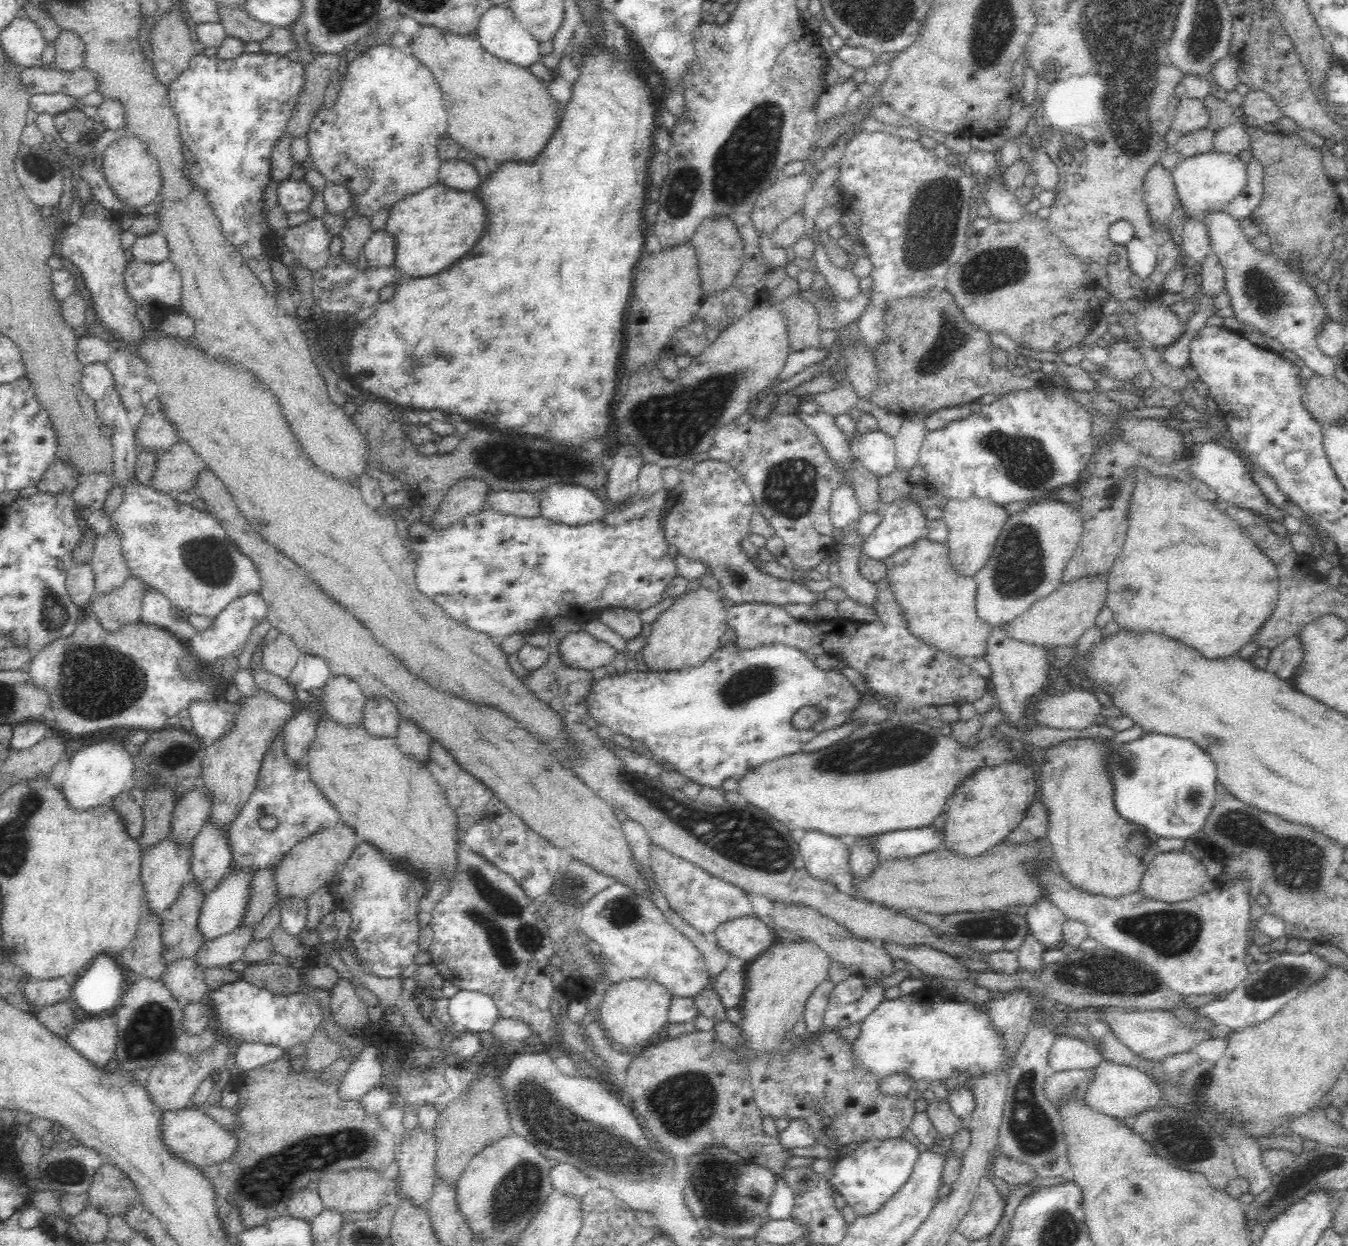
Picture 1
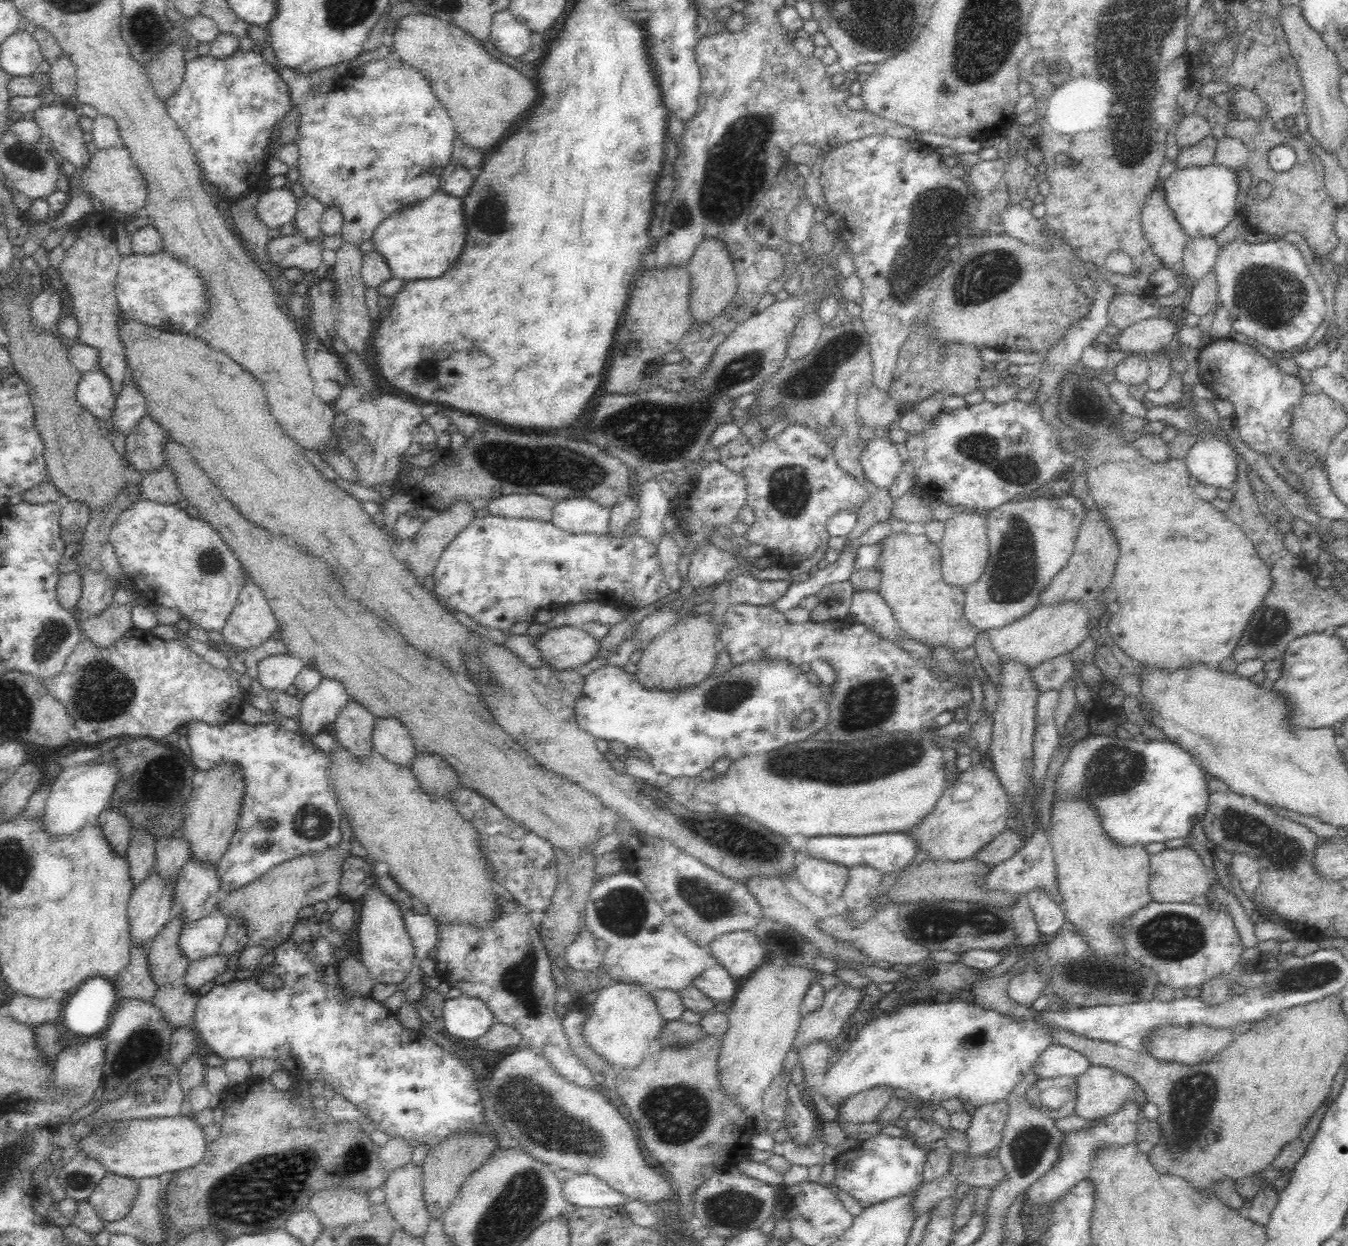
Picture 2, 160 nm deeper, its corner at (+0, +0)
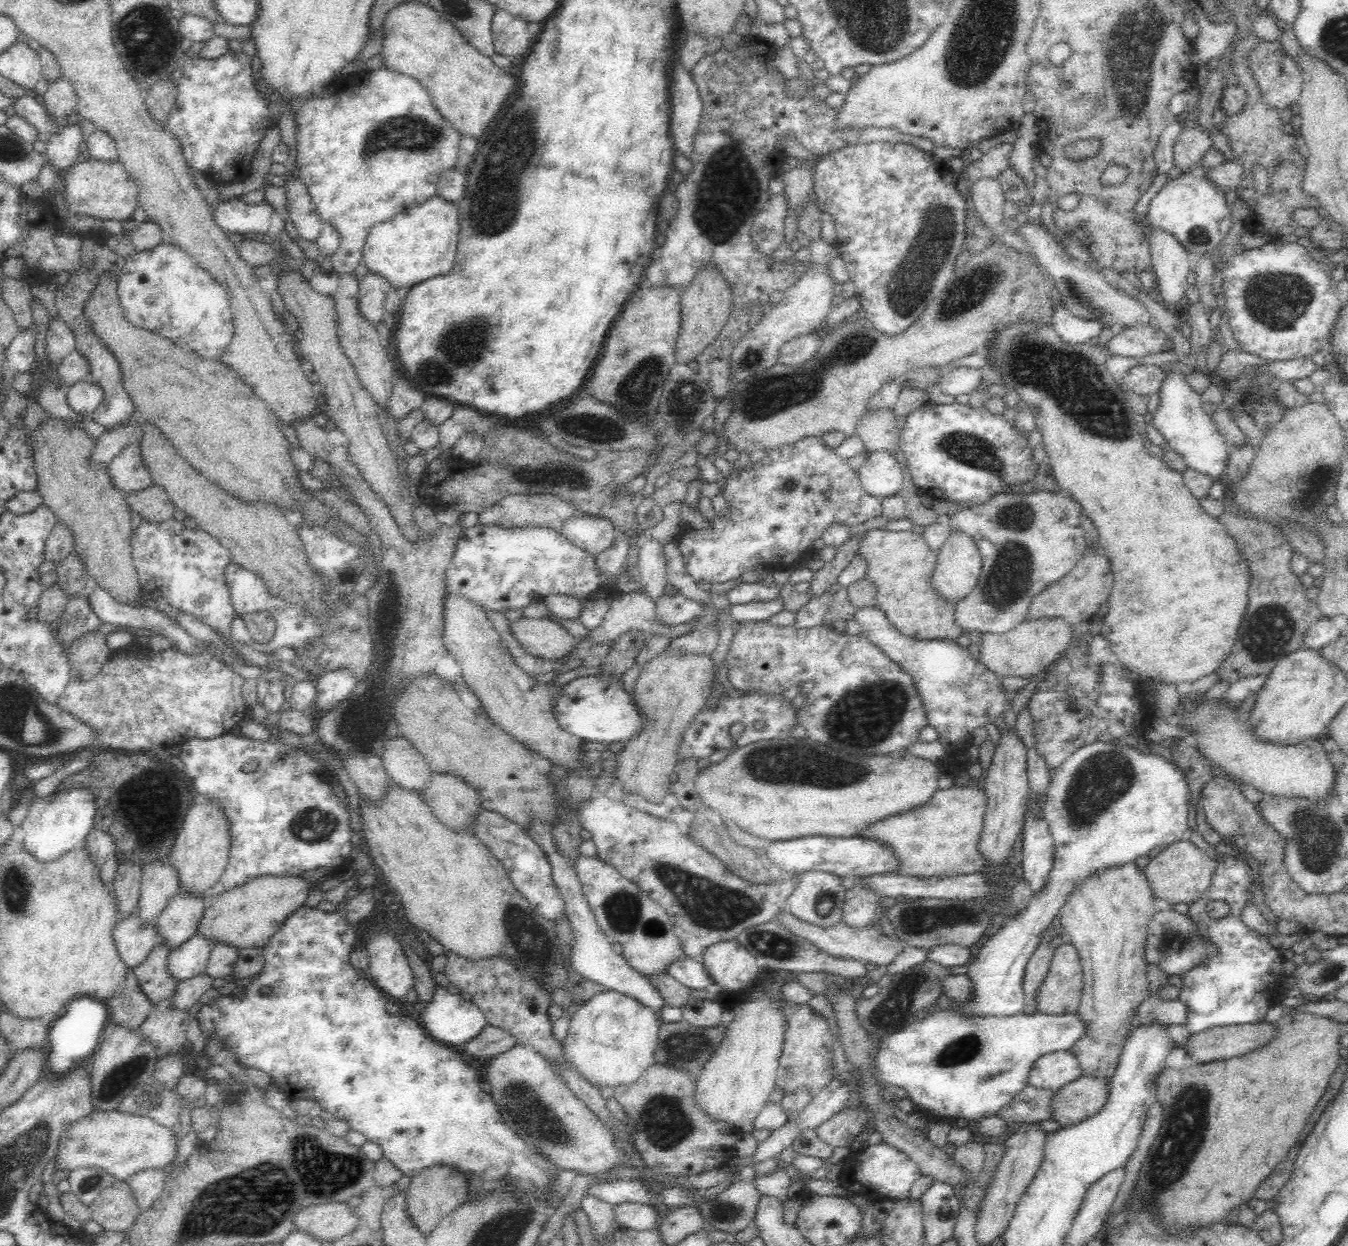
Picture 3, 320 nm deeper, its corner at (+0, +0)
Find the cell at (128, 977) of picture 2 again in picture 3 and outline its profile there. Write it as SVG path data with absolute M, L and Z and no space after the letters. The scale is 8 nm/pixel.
M132 969L126 972L125 985L118 997L112 997L106 1002L108 1008L107 1030L114 1025L129 1026L131 1030L140 1030L146 1018L153 1009L153 1005L141 992Z

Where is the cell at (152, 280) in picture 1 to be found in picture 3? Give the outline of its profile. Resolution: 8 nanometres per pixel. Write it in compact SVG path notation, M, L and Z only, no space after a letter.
M161 241L154 248L125 257L118 276L119 301L126 318L138 328L170 339L178 347L194 348L200 356L220 360L234 334L226 291L178 245Z

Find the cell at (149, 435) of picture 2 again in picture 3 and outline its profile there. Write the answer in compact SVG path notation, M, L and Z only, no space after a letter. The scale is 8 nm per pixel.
M133 440L130 446L124 447L122 452L112 459L108 471L110 481L125 497L151 486L150 473L140 457L138 440Z

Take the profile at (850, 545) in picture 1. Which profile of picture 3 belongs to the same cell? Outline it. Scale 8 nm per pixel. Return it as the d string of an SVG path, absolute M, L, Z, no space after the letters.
M866 607L866 608L859 608L857 612L855 613L854 619L858 621L858 624L860 624L860 631L862 635L864 635L872 644L876 645L878 648L882 649L882 652L885 653L887 657L891 661L894 661L894 663L901 665L901 669L904 672L909 673L911 677L913 677L913 683L916 685L916 689L918 691L918 695L921 696L921 699L924 701L924 707L925 707L925 715L926 715L926 724L932 726L935 728L937 735L937 741L942 744L942 747L944 747L944 753L946 753L946 759L942 761L942 764L940 763L941 772L946 772L946 774L950 774L950 776L956 776L956 774L959 774L962 769L965 769L965 763L961 762L961 757L965 757L965 759L968 759L967 757L967 751L968 748L971 746L971 740L972 740L972 732L978 727L985 727L998 719L999 716L1002 716L1004 718L1004 712L1008 709L1010 706L1010 702L1012 700L1012 695L1009 695L1006 693L1003 688L1001 687L1000 677L997 674L994 674L994 672L990 671L989 668L986 668L984 664L982 664L978 659L972 657L970 655L970 652L967 651L966 647L959 646L958 643L956 643L956 640L950 640L950 639L938 639L938 640L916 640L907 636L904 636L903 634L900 634L892 624L886 619L885 613L878 609L878 607Z

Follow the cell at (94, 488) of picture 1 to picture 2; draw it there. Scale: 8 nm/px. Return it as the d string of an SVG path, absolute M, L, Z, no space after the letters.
M70 502L61 510L59 524L61 525L61 540L65 542L65 547L80 542L91 514L87 506L77 504L77 502Z

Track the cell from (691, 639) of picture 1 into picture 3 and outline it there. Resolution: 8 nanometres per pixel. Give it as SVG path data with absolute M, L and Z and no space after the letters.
M670 647L641 668L632 699L636 702L636 707L644 713L646 719L644 730L624 742L622 749L615 754L616 767L612 772L613 778L619 780L623 794L639 794L652 804L663 804L663 800L670 791L670 775L676 770L679 741L682 740L683 733L686 732L691 721L695 719L695 715L705 707L706 700L709 700L713 678L714 663L709 656L682 653Z

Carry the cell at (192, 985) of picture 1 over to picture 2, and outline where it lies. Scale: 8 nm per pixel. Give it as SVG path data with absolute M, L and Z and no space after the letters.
M181 982L172 986L162 986L157 990L152 1002L157 1006L174 1032L180 1028L190 1028L195 1022L195 1010L198 1007L197 992L189 992Z

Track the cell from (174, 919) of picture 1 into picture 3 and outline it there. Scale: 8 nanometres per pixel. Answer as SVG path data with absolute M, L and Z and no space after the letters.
M156 945L146 961L133 969L141 992L154 1005L166 1004L176 993L177 982L167 974L170 955L166 945Z

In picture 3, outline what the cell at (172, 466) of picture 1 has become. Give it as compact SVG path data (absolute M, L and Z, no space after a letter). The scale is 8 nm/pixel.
M150 486L132 496L127 496L127 506L144 521L160 522L173 518L174 504L167 493L158 486Z

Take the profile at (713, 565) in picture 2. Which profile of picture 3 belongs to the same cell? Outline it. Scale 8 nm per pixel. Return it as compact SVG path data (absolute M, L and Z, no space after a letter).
M815 436L803 437L802 440L795 441L791 445L781 445L777 449L769 450L760 460L760 462L754 464L754 466L746 466L744 472L738 472L734 476L730 476L728 480L730 484L726 486L723 498L729 507L729 512L727 514L717 514L713 520L708 520L709 528L704 528L704 530L690 530L687 532L682 532L676 541L676 546L682 554L686 570L689 576L694 579L697 583L708 581L712 584L718 584L719 582L728 582L728 580L740 579L740 576L744 574L747 570L753 569L756 566L763 567L764 565L774 562L782 562L786 560L789 556L795 557L805 557L809 553L813 552L812 542L816 539L820 539L822 533L824 533L830 526L848 526L855 527L857 525L864 524L872 518L878 518L882 516L881 500L878 497L871 496L869 493L865 492L862 487L861 481L859 480L859 473L854 471L847 463L847 460L840 457L830 446L826 446L821 438Z

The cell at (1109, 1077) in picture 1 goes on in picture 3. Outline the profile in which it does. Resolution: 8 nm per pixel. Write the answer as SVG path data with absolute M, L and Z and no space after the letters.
M1081 1075L1056 1090L1051 1101L1052 1119L1060 1128L1078 1124L1097 1114L1109 1100L1109 1078Z

